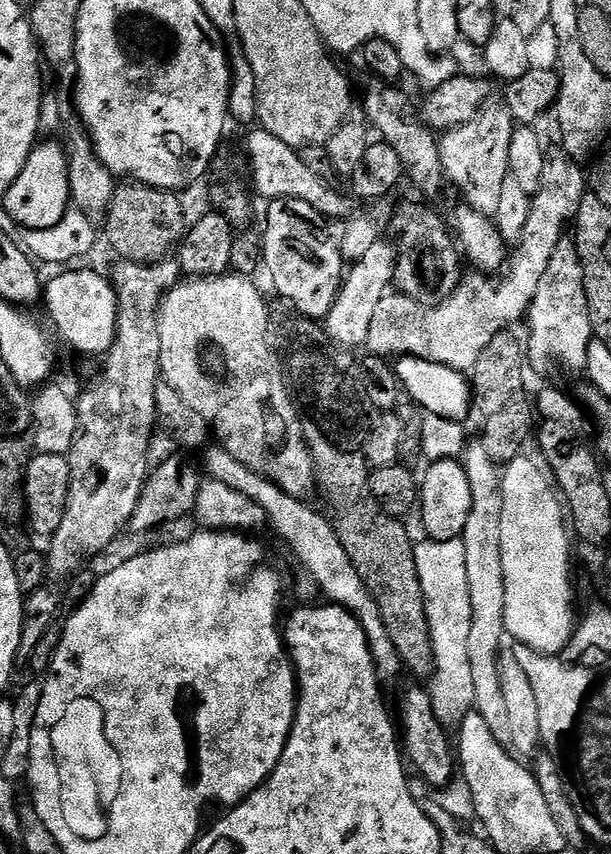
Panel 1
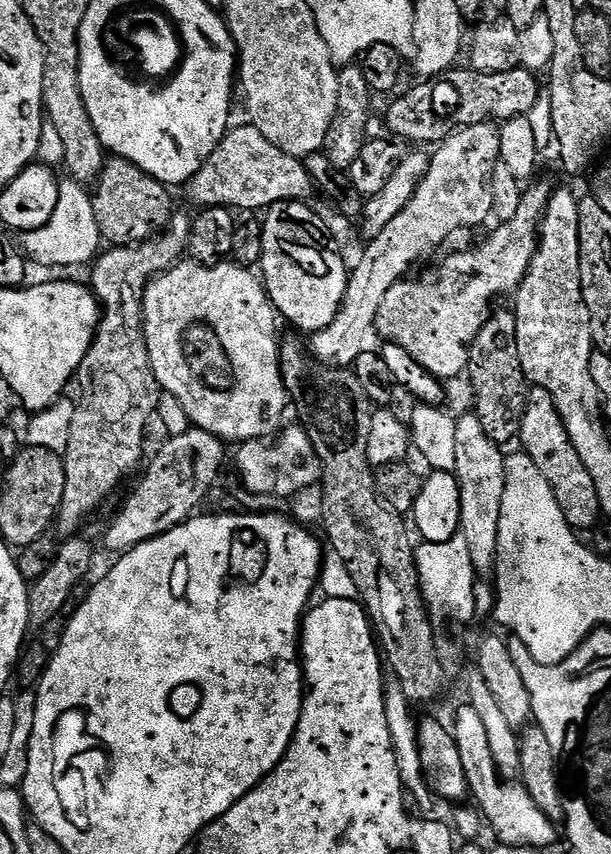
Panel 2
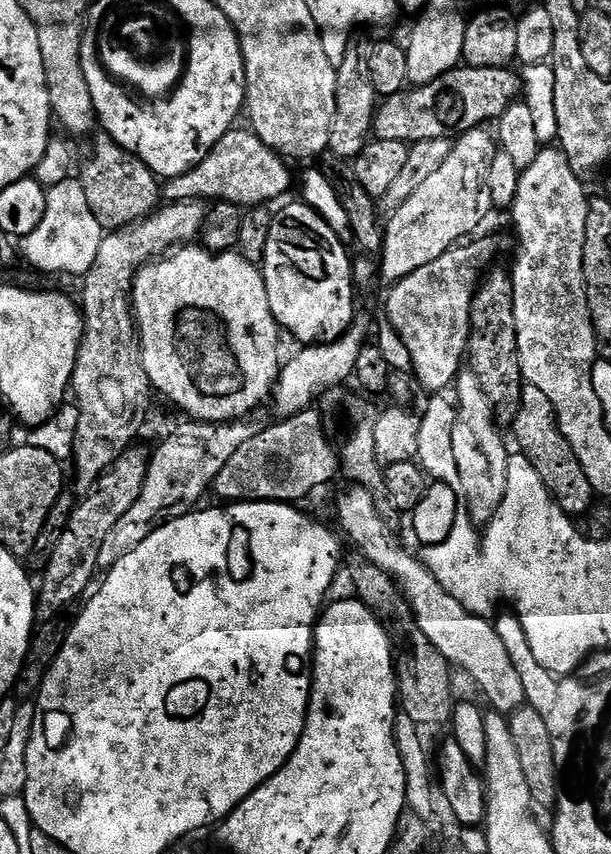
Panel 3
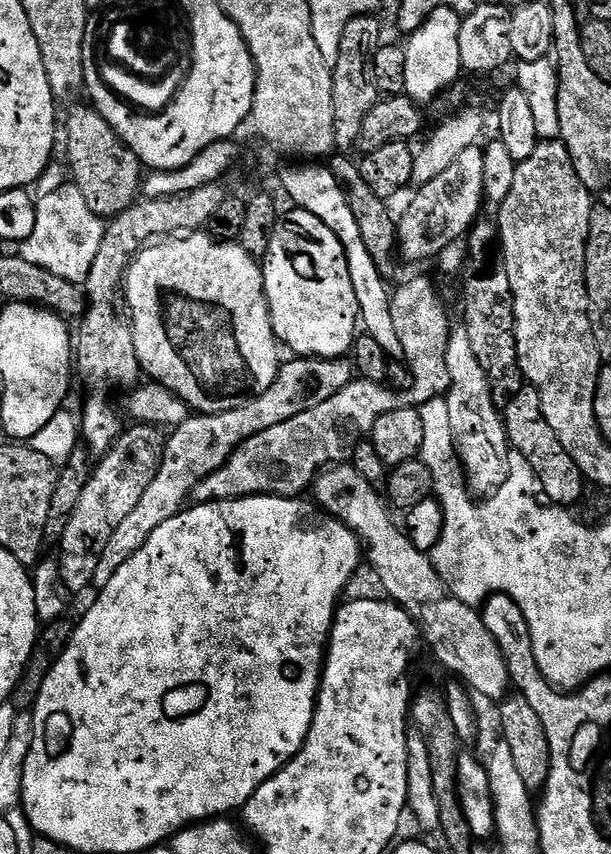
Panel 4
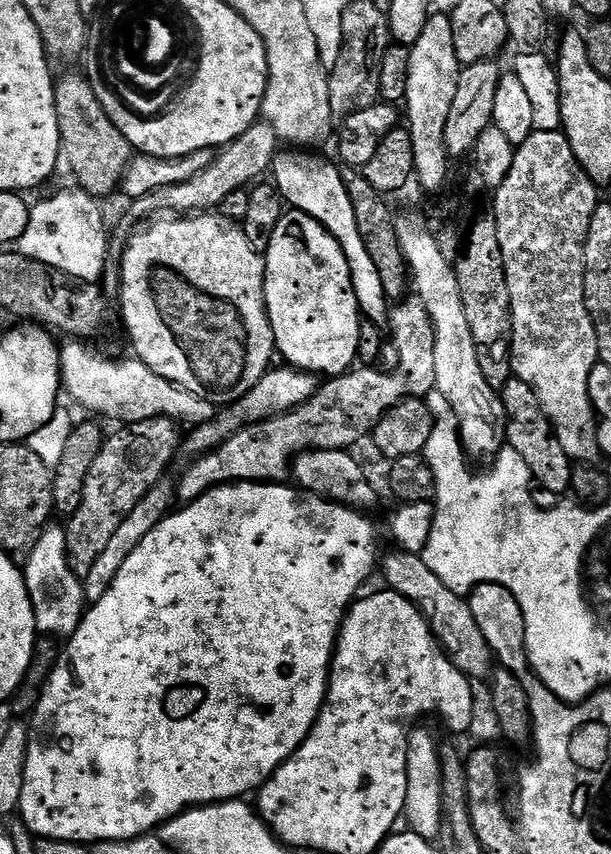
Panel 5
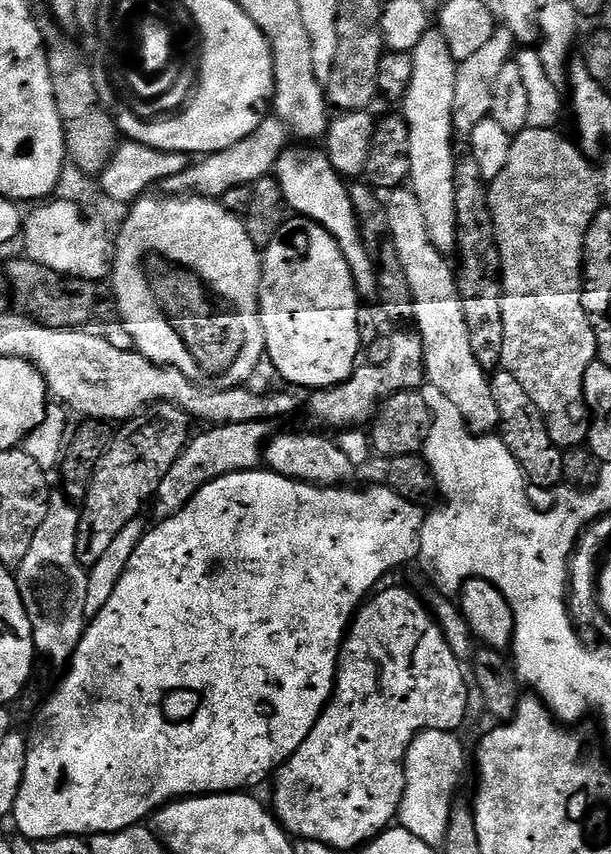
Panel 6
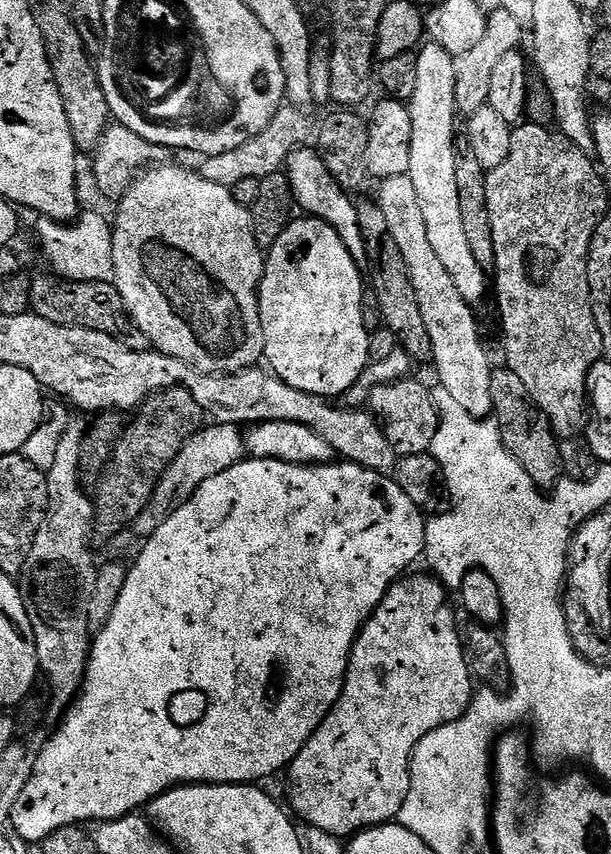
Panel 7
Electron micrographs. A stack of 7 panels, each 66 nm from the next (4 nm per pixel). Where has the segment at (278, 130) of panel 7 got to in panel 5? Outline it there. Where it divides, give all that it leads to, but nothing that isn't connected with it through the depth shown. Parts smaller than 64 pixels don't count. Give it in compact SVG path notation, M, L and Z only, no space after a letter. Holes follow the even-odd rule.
M257 122L251 128L247 128L238 139L227 145L213 159L212 164L206 166L206 170L202 170L202 174L190 178L190 182L178 182L178 186L162 186L162 190L154 190L142 198L131 201L127 205L128 216L132 220L148 222L160 214L155 212L160 212L163 208L173 208L176 211L173 213L176 214L200 214L205 210L219 209L222 201L229 194L234 194L234 190L247 189L253 182L259 181L263 177L260 175L263 172L265 175L271 169L277 151L278 141L274 130L269 124Z

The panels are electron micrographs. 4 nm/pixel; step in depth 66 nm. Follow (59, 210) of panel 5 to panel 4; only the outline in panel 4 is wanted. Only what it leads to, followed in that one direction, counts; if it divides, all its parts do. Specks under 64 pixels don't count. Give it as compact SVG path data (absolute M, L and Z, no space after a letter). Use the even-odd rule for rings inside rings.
M65 182L61 188L56 188L36 200L30 259L34 266L50 270L50 274L58 274L58 278L66 278L70 282L83 285L90 274L90 266L94 266L98 246L102 246L105 227L105 221L96 216L86 203L86 198L82 198L82 190L78 190L71 182Z

